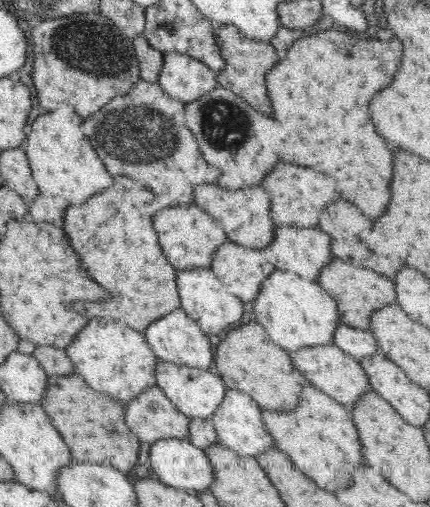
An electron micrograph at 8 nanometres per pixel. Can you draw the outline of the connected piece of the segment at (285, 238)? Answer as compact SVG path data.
M275 225L273 243L262 250L262 253L266 255L266 259L272 265L282 265L286 269L294 269L296 273L304 271L306 275L299 275L300 277L316 282L318 275L320 275L320 269L336 259L335 255L332 255L330 241L332 241L332 237L328 233L322 233L320 228L282 227L281 225Z

